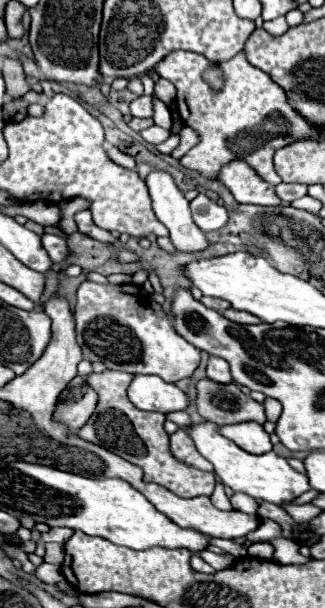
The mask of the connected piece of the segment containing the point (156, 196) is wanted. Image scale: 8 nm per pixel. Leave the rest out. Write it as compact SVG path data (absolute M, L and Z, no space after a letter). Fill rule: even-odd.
M152 170L146 178L146 186L158 220L170 230L172 244L182 252L204 250L208 246L204 232L194 224L188 200L174 178L164 170Z

